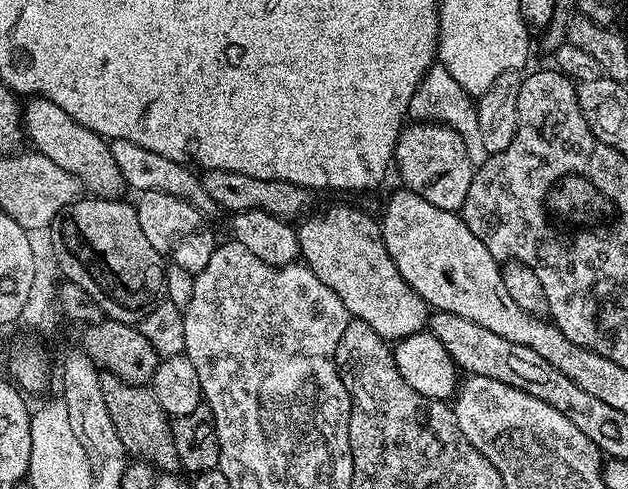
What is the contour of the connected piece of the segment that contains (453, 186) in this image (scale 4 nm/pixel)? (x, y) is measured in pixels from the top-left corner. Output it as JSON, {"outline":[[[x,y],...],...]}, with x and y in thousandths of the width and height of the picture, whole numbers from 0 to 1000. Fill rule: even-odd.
{"outline":[[[661,249],[643,256],[629,290],[626,339],[635,346],[635,364],[642,370],[637,374],[664,401],[683,409],[689,425],[736,431],[753,342],[747,311],[740,311],[740,294],[725,266],[699,252]]]}

